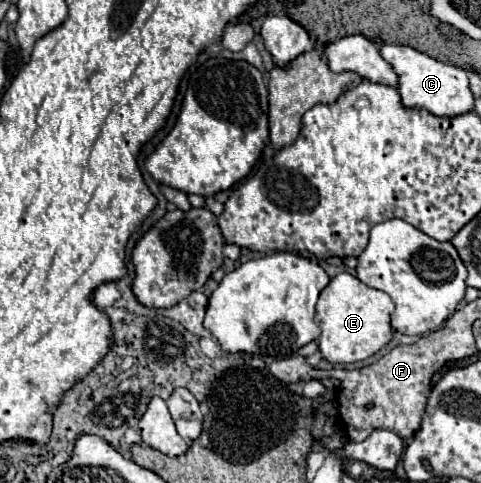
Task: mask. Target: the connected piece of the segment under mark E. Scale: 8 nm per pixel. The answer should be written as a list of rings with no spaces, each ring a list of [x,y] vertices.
[[[348,272],[334,276],[330,284],[320,292],[320,300],[316,304],[316,324],[322,332],[318,338],[318,348],[322,356],[330,364],[348,364],[370,358],[392,340],[392,312],[394,302],[386,292],[362,284]]]

